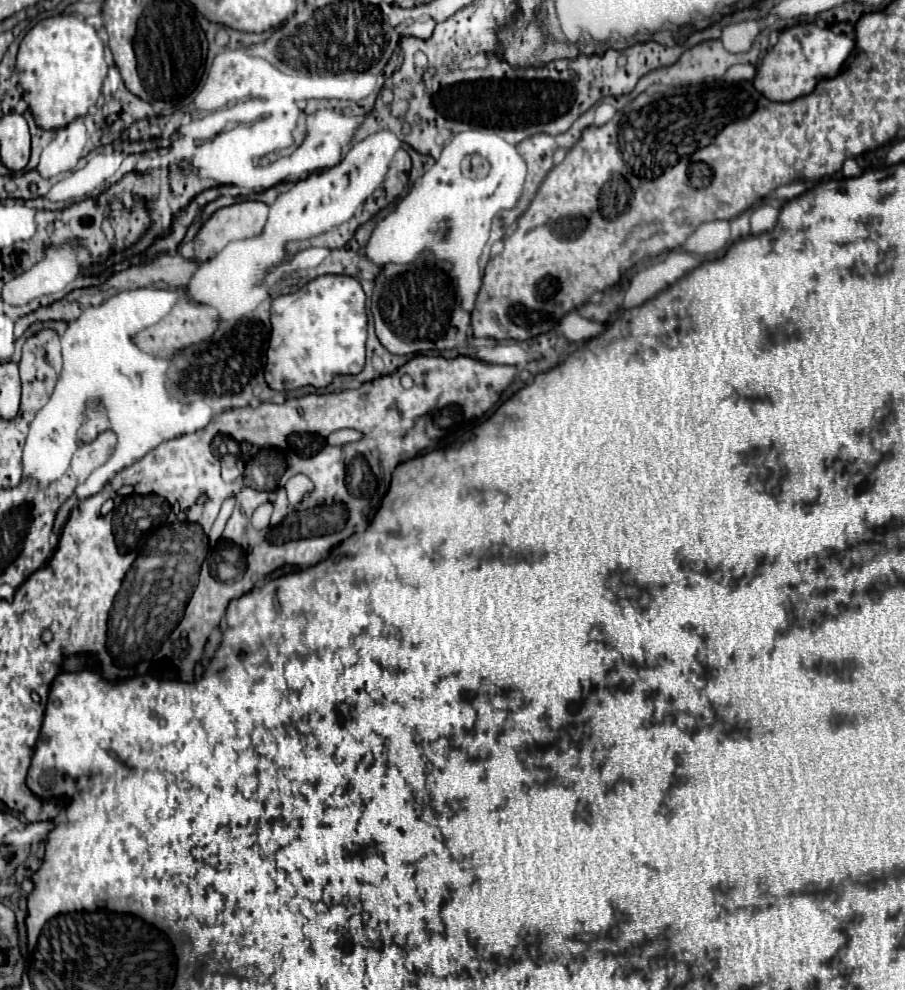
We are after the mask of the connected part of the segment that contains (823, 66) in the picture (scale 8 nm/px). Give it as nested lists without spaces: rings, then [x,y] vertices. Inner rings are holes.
[[[796,24],[780,32],[776,46],[764,56],[762,66],[754,78],[754,88],[774,102],[792,102],[804,94],[810,94],[814,86],[838,74],[840,66],[854,48],[854,40],[846,34],[834,34],[828,28],[816,24]]]

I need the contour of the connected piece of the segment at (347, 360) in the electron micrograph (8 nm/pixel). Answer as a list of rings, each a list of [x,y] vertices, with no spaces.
[[[326,274],[310,280],[298,292],[278,296],[272,302],[272,336],[268,346],[266,382],[274,390],[302,386],[324,388],[336,374],[358,374],[364,368],[366,344],[366,296],[356,278]]]

